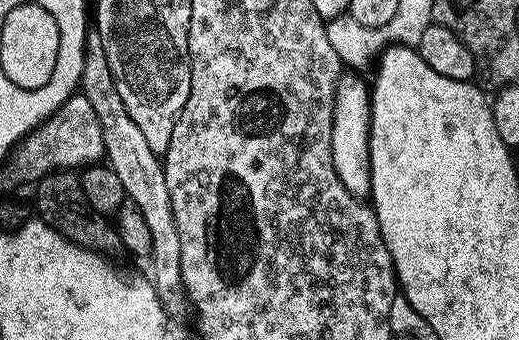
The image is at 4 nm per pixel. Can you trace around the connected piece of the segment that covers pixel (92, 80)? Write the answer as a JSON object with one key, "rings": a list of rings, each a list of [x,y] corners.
{"rings":[[[95,29],[86,34],[86,48],[81,62],[79,89],[90,101],[103,129],[105,157],[123,185],[126,198],[145,219],[152,233],[151,274],[157,296],[166,312],[177,315],[188,308],[185,287],[182,285],[181,250],[179,249],[178,229],[174,221],[174,210],[171,209],[171,197],[167,190],[165,168],[160,156],[156,155],[147,142],[147,137],[140,132],[135,121],[123,105],[118,90],[115,89],[114,77],[111,75],[109,59],[103,51],[102,38]]]}

